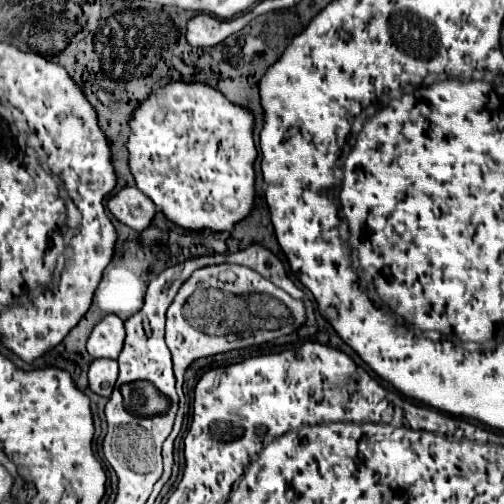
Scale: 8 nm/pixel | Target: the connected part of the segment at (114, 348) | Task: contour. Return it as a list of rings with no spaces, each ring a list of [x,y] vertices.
[[[107,314],[91,332],[87,340],[87,352],[91,358],[117,358],[125,340],[123,320]]]

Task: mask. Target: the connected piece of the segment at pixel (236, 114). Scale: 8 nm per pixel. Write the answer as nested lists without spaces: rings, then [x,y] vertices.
[[[169,82],[149,98],[145,98],[129,118],[129,170],[135,186],[153,200],[159,212],[189,232],[231,232],[235,224],[245,220],[255,202],[255,160],[257,148],[253,140],[255,116],[251,110],[229,102],[215,86],[205,82]]]

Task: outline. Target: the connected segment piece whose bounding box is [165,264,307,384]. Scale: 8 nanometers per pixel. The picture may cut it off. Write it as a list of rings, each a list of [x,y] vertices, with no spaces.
[[[237,264],[199,268],[179,288],[167,310],[165,342],[173,356],[175,378],[183,384],[185,370],[199,358],[271,342],[291,334],[305,322],[305,304],[291,298],[261,274]]]

